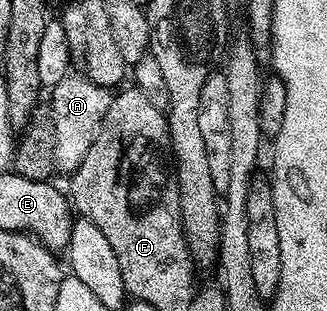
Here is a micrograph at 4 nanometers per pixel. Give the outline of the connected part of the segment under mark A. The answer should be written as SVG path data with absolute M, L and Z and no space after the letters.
M70 73L59 81L59 85L51 88L53 95L53 132L55 133L55 168L58 172L71 173L79 169L83 157L95 145L95 137L101 128L103 117L107 117L107 109L111 109L114 92L107 87L95 85L86 79L84 74Z

